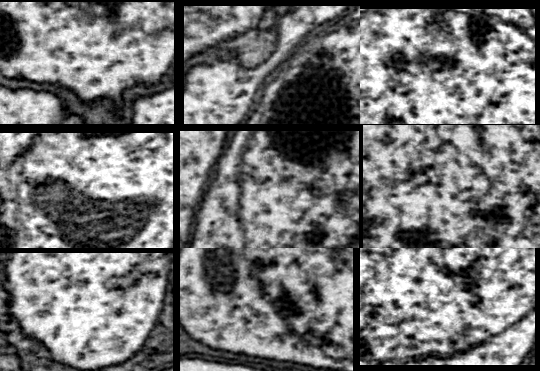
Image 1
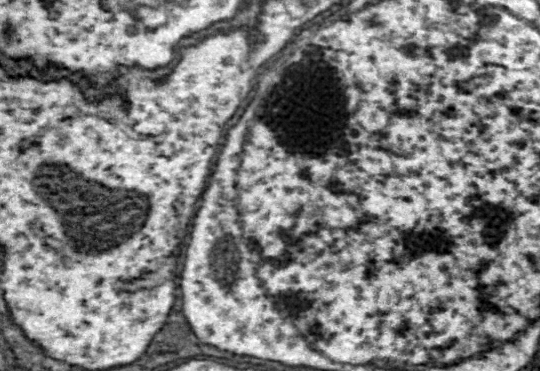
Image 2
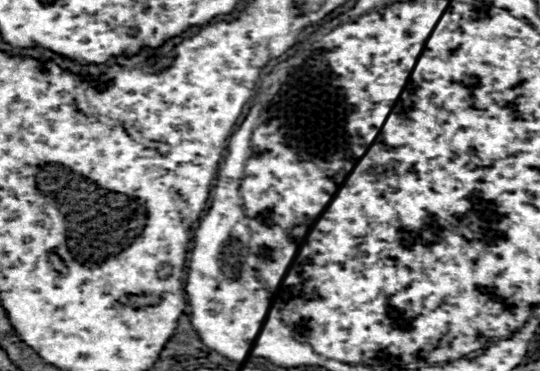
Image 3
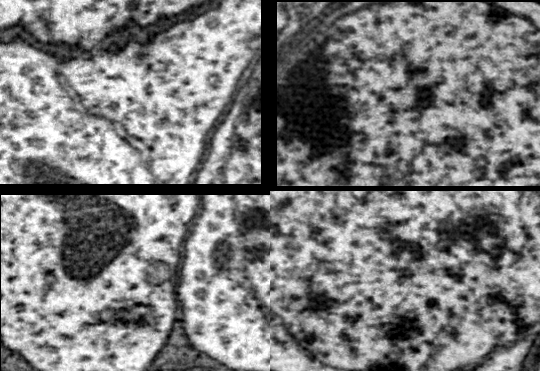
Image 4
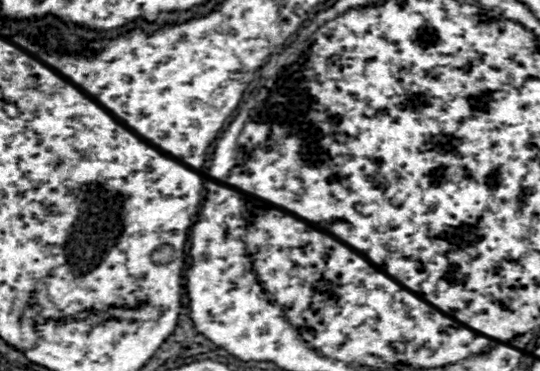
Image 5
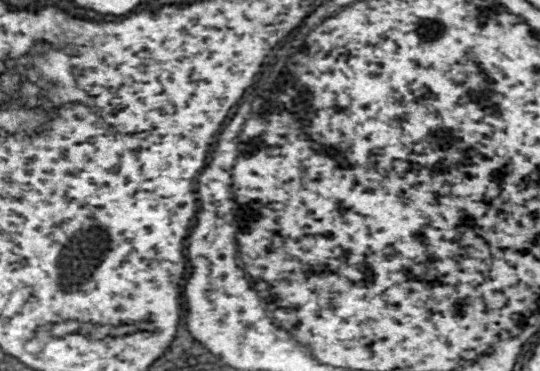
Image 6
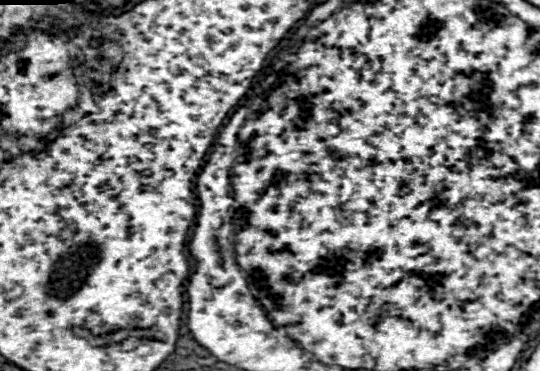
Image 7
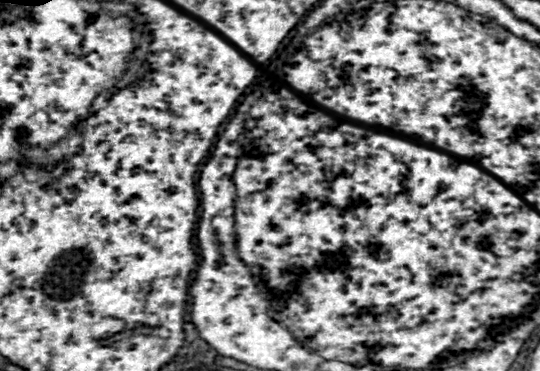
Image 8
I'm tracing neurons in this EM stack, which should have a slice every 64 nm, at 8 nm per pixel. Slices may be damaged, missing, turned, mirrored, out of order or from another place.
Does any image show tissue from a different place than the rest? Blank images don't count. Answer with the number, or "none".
none

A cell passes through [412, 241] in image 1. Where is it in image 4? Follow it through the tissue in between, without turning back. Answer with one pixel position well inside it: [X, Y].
[479, 165]

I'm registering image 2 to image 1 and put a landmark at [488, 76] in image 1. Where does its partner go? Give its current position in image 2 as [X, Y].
[494, 68]

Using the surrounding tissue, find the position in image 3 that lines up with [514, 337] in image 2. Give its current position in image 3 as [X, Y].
[510, 334]

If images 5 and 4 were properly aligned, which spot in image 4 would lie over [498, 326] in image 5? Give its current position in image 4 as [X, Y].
[502, 323]

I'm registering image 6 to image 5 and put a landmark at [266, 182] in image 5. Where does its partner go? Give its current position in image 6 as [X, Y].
[271, 173]

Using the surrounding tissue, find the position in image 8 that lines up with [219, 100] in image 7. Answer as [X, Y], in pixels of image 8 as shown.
[226, 90]

